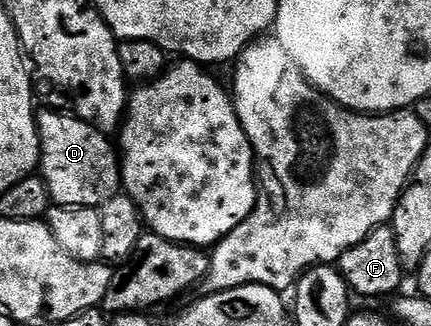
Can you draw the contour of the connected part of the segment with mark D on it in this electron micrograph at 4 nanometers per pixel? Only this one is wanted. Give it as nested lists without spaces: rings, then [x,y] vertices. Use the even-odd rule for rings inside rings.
[[[60,110],[38,111],[37,134],[41,139],[39,175],[53,204],[100,209],[105,201],[122,191],[119,156],[109,149],[100,128]]]

